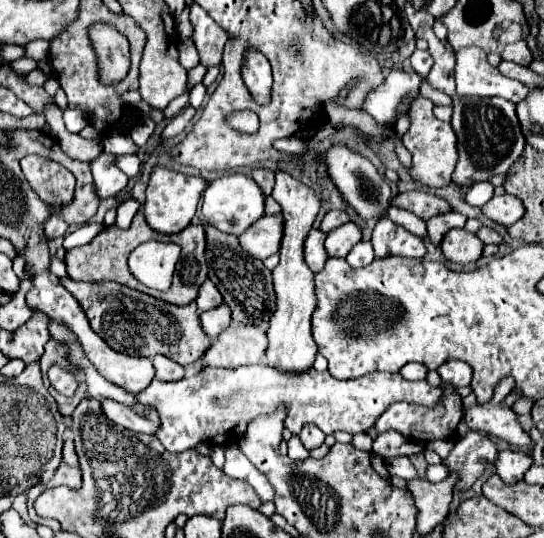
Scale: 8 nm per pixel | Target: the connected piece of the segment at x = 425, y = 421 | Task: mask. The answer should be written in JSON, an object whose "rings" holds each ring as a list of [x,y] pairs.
{"rings":[[[442,385],[442,389],[446,391],[446,399],[436,407],[436,409],[428,409],[422,405],[414,405],[414,403],[406,403],[406,401],[398,401],[392,403],[376,421],[376,431],[398,431],[410,439],[414,439],[416,443],[430,443],[434,439],[454,439],[456,437],[456,427],[462,419],[462,399],[460,395],[456,395],[452,385]]]}

